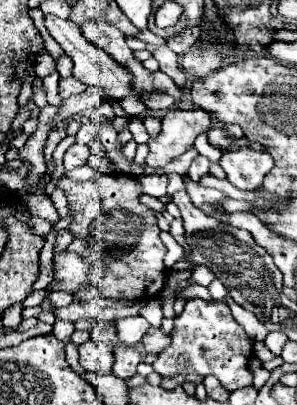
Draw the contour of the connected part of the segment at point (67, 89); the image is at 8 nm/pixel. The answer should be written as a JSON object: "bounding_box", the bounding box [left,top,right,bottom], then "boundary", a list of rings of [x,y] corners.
{"bounding_box":[59,79,85,99],"boundary":[[[61,79],[59,81],[59,95],[61,95],[61,99],[69,99],[69,97],[73,97],[73,95],[79,95],[81,91],[85,89],[85,85],[81,85],[77,79]]]}

